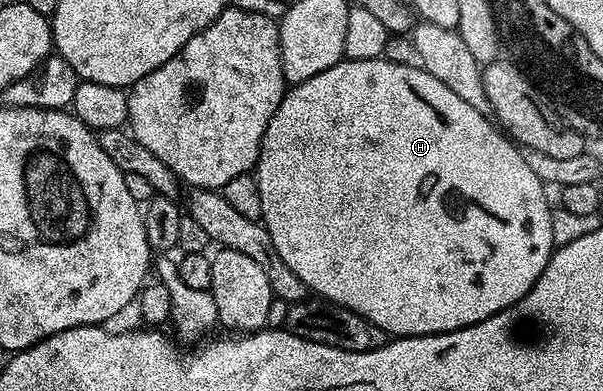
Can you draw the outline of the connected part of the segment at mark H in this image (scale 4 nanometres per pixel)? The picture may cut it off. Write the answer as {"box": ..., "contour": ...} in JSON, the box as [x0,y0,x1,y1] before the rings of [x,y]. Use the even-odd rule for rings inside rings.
{"box":[256,57,556,338],"contour":[[[383,57],[343,60],[320,72],[320,76],[312,76],[312,80],[291,85],[283,94],[282,103],[262,137],[256,177],[262,205],[260,221],[268,236],[272,236],[272,244],[276,244],[280,260],[296,272],[307,291],[314,290],[310,292],[317,297],[372,320],[376,328],[384,328],[387,336],[415,338],[417,334],[447,334],[496,316],[501,310],[519,302],[534,287],[556,249],[552,240],[552,202],[550,206],[546,199],[547,187],[538,179],[536,172],[524,164],[522,150],[487,115],[476,112],[476,108],[460,100],[452,88],[440,84],[436,76],[414,64],[387,62]],[[338,138],[398,138],[398,142],[378,146],[374,154],[370,154],[370,150],[358,150],[358,178],[350,178],[350,186],[346,186],[346,222],[338,222],[338,190],[334,190],[334,202],[330,202],[330,174],[338,178]]]}

